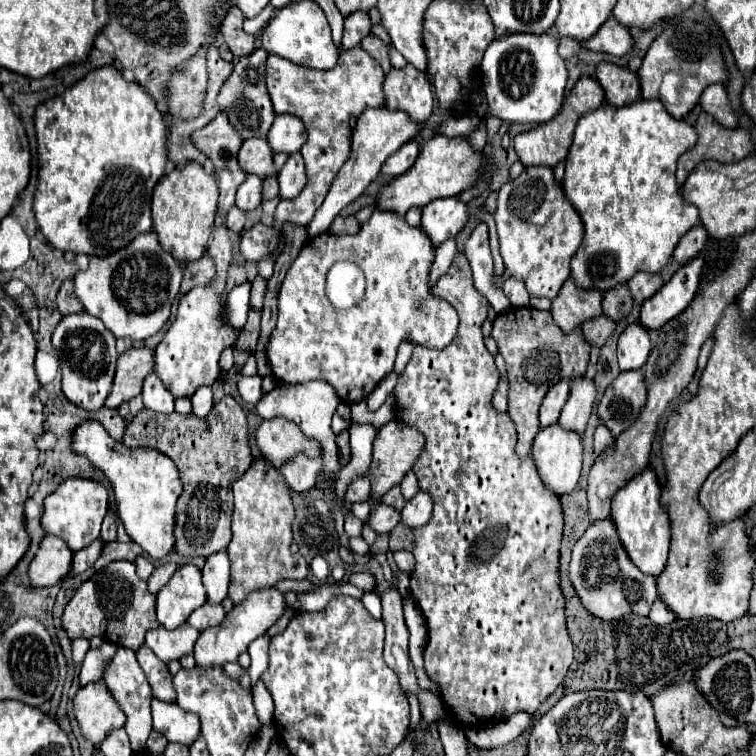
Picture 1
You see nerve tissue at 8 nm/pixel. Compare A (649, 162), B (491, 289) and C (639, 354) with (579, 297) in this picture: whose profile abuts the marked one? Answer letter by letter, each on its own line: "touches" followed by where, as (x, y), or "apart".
A: touches (585, 287)
B: apart
C: apart

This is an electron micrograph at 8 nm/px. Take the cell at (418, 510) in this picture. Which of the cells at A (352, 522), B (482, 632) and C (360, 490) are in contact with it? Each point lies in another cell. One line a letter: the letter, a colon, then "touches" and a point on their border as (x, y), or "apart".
A: apart
B: touches (432, 508)
C: apart

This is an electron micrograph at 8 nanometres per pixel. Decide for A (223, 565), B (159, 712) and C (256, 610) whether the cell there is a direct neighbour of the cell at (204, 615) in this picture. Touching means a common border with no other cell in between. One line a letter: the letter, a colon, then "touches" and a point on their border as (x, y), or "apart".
A: touches (213, 603)
B: apart
C: touches (215, 625)

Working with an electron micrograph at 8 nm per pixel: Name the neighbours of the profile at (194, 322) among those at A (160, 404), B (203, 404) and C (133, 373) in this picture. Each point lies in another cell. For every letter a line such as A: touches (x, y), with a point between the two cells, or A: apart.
A: touches (164, 385)
B: touches (198, 388)
C: touches (154, 361)

